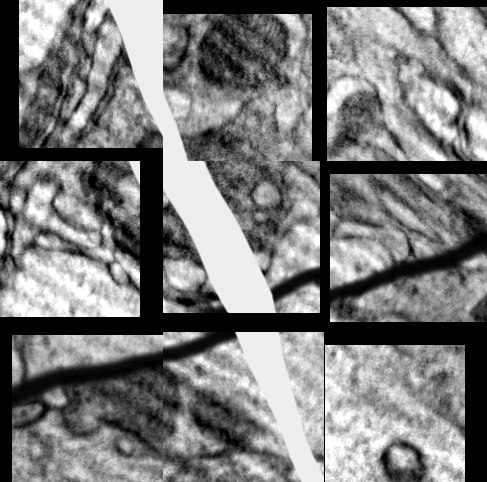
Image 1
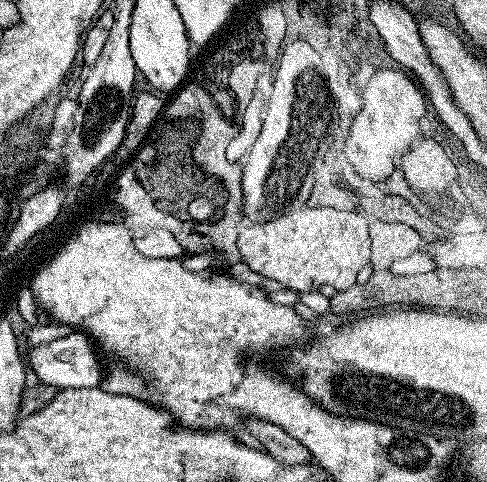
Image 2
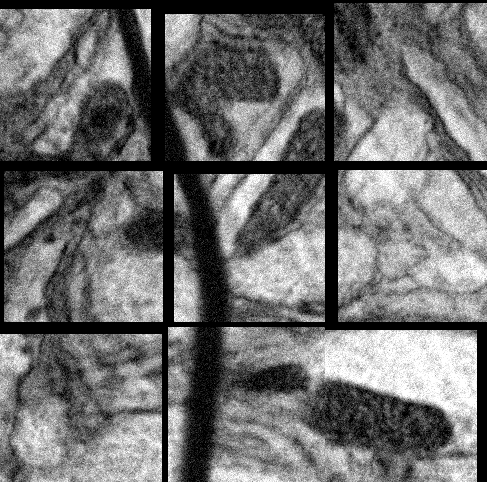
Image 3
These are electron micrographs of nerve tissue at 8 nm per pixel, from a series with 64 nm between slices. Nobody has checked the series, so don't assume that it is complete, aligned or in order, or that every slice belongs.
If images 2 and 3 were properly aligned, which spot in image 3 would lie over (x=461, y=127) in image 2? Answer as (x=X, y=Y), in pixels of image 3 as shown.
(x=468, y=139)

